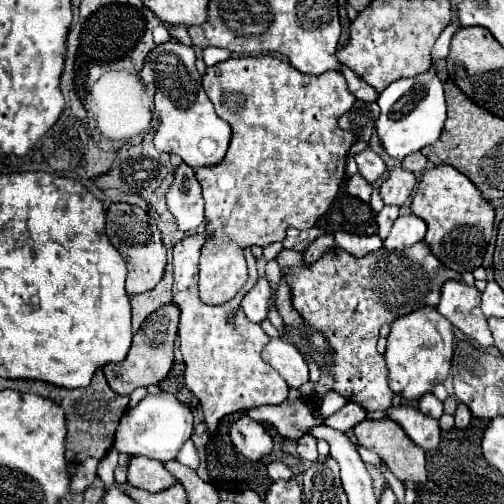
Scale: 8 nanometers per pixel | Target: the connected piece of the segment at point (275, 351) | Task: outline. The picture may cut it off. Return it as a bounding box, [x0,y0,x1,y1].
[261,339,309,387]

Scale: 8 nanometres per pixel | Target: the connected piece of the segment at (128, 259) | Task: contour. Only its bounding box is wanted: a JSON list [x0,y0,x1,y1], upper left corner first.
[105,203,167,295]

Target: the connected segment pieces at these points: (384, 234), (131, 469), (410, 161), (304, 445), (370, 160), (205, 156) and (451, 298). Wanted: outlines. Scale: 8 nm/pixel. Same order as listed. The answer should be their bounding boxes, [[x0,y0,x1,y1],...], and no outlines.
[[377,205,399,239],[127,457,179,493],[401,153,427,175],[297,435,317,461],[355,151,387,185],[141,41,231,169],[437,281,493,347]]

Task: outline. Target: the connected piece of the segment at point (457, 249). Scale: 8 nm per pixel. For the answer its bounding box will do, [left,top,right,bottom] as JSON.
[411,165,495,273]

